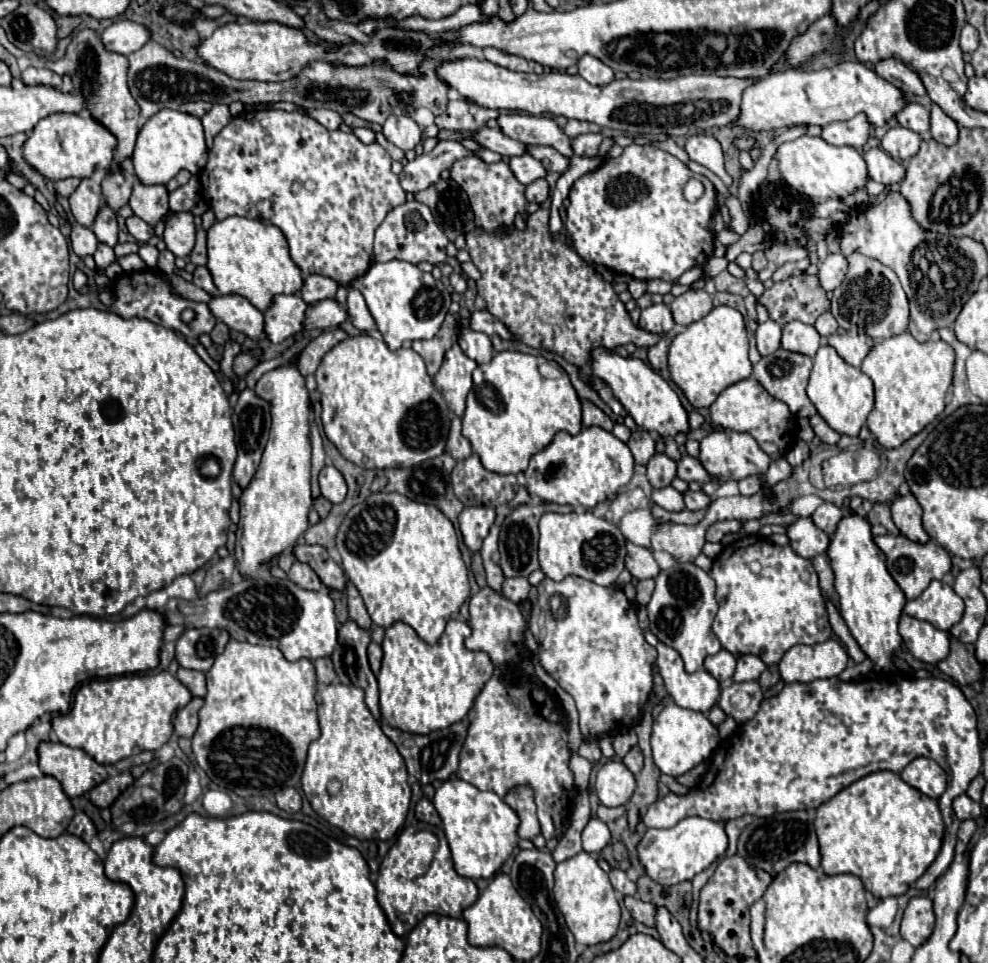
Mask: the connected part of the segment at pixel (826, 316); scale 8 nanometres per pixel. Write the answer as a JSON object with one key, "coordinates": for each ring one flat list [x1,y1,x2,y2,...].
{"coordinates":[[823,312,823,314,817,318,815,328,817,328,817,332,819,332,821,336,831,336,831,334,835,334,835,332,837,332,839,324,835,322,835,318,833,318,833,314,831,314,831,312]]}

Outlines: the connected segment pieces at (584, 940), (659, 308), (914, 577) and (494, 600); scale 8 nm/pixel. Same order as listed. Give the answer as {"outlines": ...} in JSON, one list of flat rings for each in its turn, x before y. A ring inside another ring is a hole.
{"outlines":[[[579,852,573,858,557,864,555,868,555,902,561,910,567,928,575,936,577,944,591,946,607,942,615,936,619,928,619,902,615,896,615,890,607,878,607,874,597,864,595,856,587,852]],[[653,304,653,306,645,308,645,310,641,310,639,326,643,330,649,330,649,332,655,332,655,334,667,334,667,332,673,330,675,322,673,322,669,306]],[[875,536,875,544,879,546,879,550,885,554,885,562,887,562,887,570,893,576,893,580,899,584,899,588,905,592,907,600,917,598,931,580,935,578,943,578,949,570,951,570,951,558,947,556,947,552,937,546,935,542,927,542,927,544,917,544,911,542,905,536]],[[485,586,475,596,471,596,469,614,471,614,471,618,469,618,471,636,465,640,465,646,469,650,487,652,495,670,493,670,493,676,481,688,479,696,475,698,469,714,467,714,469,730,467,730,467,738,465,738,465,744,459,754,457,776,477,788,493,790,501,798,505,798,507,792,513,790,515,786,523,786,523,784,531,786,533,794,535,794,541,834,545,836,545,840,563,838,569,824,571,824,575,798,577,798,575,776,569,768,569,760,573,754,569,748,569,732,567,732,569,718,563,714,555,696,551,692,547,692,545,684,535,674,535,662,533,662,531,652,525,644,525,632,529,630,529,624,521,612,519,604,511,602,501,592,495,592,493,588]]]}

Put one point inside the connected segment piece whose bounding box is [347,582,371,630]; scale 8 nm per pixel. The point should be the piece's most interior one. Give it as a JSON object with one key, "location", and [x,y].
{"location":[357,612]}

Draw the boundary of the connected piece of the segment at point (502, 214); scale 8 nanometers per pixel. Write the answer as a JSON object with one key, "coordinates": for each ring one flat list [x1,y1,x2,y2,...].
{"coordinates":[[471,154,453,162,449,172,451,172,451,178,467,192,469,204,475,212,477,228,489,234,503,234,513,228,517,214,525,214,525,208,527,208,527,198,523,194,525,186,513,176,511,168,505,162,487,164,477,154]]}

